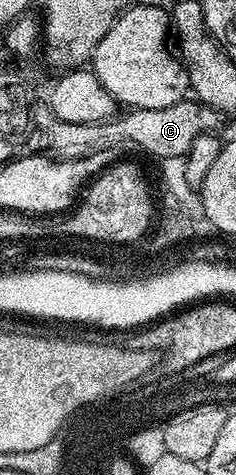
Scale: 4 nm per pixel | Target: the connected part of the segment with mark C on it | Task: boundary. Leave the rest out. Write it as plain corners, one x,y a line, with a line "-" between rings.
184,99
173,103
173,107
153,107
152,109
132,109
120,112
109,121
93,123
65,123
53,115
50,104
35,103
32,107
31,128
26,134
26,152
31,155
53,157
61,161
76,161
93,155
102,149
119,147
122,141
136,145
143,153
155,159
171,156
186,157
193,139
203,133
218,130
220,114
208,105
194,99

